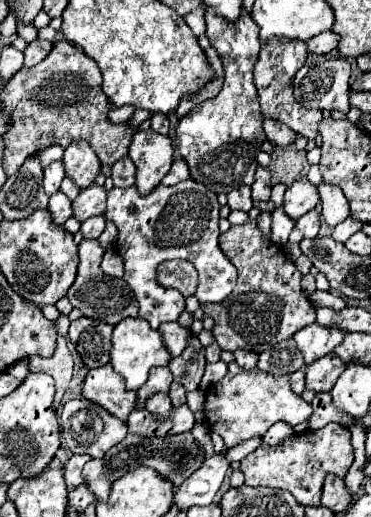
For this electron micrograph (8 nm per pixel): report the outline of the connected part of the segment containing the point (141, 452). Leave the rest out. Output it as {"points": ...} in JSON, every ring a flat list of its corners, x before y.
{"points":[[180,433,180,435,170,435,170,437,138,437,138,435,128,435,122,443,114,445,102,459,90,459,84,469,84,485,90,489,96,501,106,501,110,493,110,485,126,475,128,471,136,469,138,465,146,465,156,469,162,477,170,479,174,487,180,487,184,479,188,479,204,461,202,447,194,441,192,433]]}

